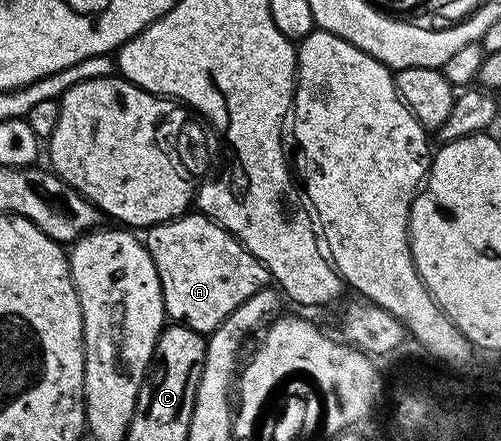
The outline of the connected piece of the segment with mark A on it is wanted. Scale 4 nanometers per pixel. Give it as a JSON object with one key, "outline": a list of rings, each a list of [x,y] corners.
{"outline":[[[186,213],[165,223],[156,223],[144,232],[143,242],[159,273],[166,316],[174,324],[198,331],[202,337],[216,330],[237,306],[243,305],[248,298],[266,286],[267,272],[264,264],[241,244],[240,239],[206,215]]]}

